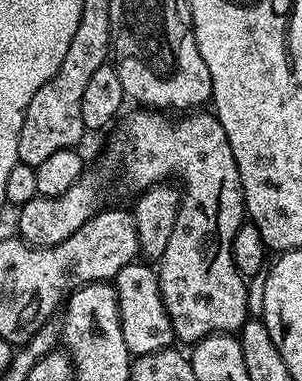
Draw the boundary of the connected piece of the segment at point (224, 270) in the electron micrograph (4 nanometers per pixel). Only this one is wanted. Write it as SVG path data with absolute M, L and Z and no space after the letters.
M157 109L134 110L138 111L121 120L122 128L106 155L114 166L122 167L122 179L134 193L171 177L182 179L182 206L172 237L168 237L168 249L164 249L156 267L175 336L193 345L205 335L237 333L251 311L247 280L232 261L232 241L242 228L246 203L242 200L240 169L236 169L228 133L224 133L217 115L205 115L202 109L175 118L175 123L169 114Z

